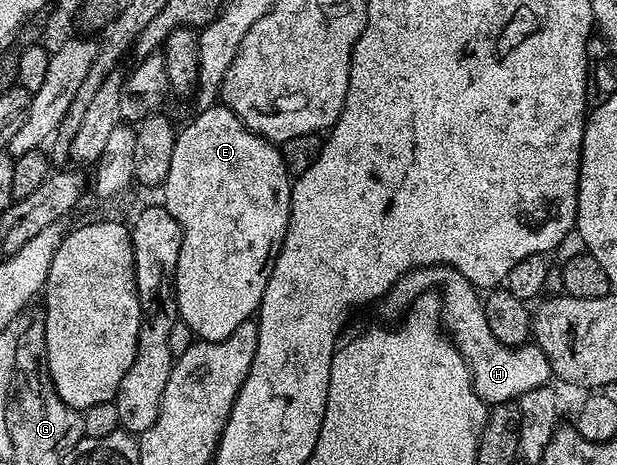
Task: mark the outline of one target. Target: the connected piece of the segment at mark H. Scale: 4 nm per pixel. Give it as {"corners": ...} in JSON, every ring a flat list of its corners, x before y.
{"corners":[[435,266,432,268,413,268,404,274,385,297,392,311,402,314,419,296,434,290,439,284,440,291,440,323,448,333,451,342,458,347,458,352,464,362,470,367,470,377,474,383,476,394,487,405,517,401,518,397,528,394,528,390,545,388,551,383,552,373,550,363,537,344,527,342,511,346,500,342,496,334,488,326,486,306,479,289,468,282,455,268,449,266]]}

